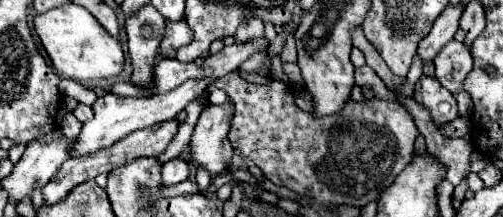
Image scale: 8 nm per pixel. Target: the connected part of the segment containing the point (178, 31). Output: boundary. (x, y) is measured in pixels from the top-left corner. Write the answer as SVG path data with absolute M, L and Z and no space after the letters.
M185 20L181 22L167 22L165 26L165 38L161 40L161 54L163 58L175 58L177 50L183 48L185 44L191 44L191 28L187 26Z

